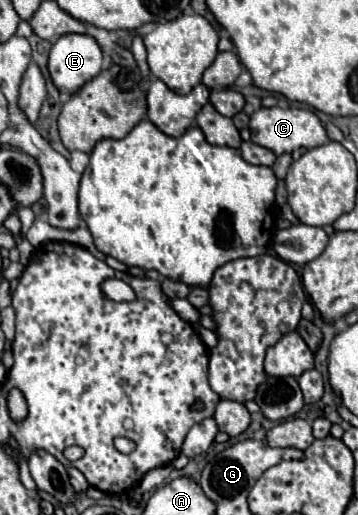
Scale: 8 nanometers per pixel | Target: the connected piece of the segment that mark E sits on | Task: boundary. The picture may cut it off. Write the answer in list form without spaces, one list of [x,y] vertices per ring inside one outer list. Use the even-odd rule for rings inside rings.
[[[63,34],[49,52],[49,74],[61,92],[77,92],[101,68],[101,46],[89,34]]]

